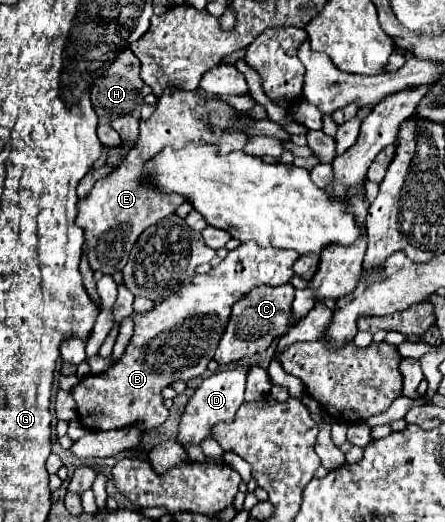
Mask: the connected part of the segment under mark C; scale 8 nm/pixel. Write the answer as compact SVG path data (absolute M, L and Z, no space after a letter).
M280 285L276 289L252 289L248 297L238 301L232 307L232 319L228 321L228 329L216 349L214 361L218 365L230 365L234 361L252 357L254 353L262 353L270 347L270 343L288 333L288 319L290 319L290 305L294 299L294 287Z

